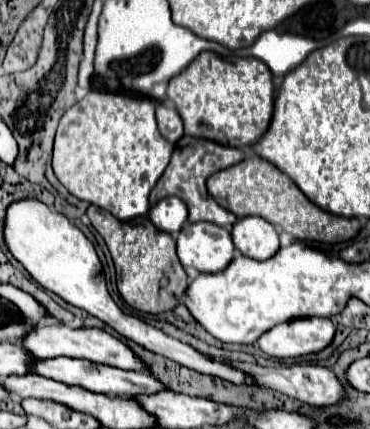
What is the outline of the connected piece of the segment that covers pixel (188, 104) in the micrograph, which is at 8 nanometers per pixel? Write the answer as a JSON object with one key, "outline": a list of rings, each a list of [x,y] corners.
{"outline":[[[201,52],[167,86],[167,96],[185,122],[185,134],[231,148],[245,148],[261,140],[273,116],[273,94],[273,74],[263,62],[255,58],[227,62],[215,52]]]}

